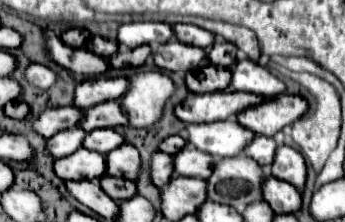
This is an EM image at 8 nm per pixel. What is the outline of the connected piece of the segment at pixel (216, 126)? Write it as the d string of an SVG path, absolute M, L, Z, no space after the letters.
M234 119L186 125L186 141L214 157L240 155L250 139L254 139L254 133L238 125Z

